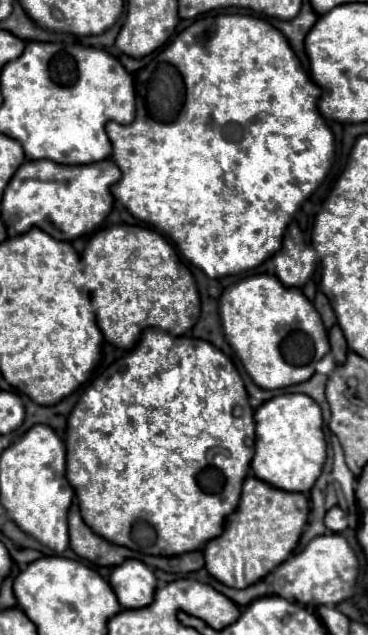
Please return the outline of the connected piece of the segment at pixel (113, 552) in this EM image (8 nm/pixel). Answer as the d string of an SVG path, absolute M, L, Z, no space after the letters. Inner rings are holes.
M74 503L68 513L68 527L70 527L70 547L72 551L82 557L92 561L98 567L116 567L122 565L126 559L142 559L146 555L130 551L130 549L120 549L118 545L112 545L104 541L100 535L92 533L88 525L80 519L80 509Z

